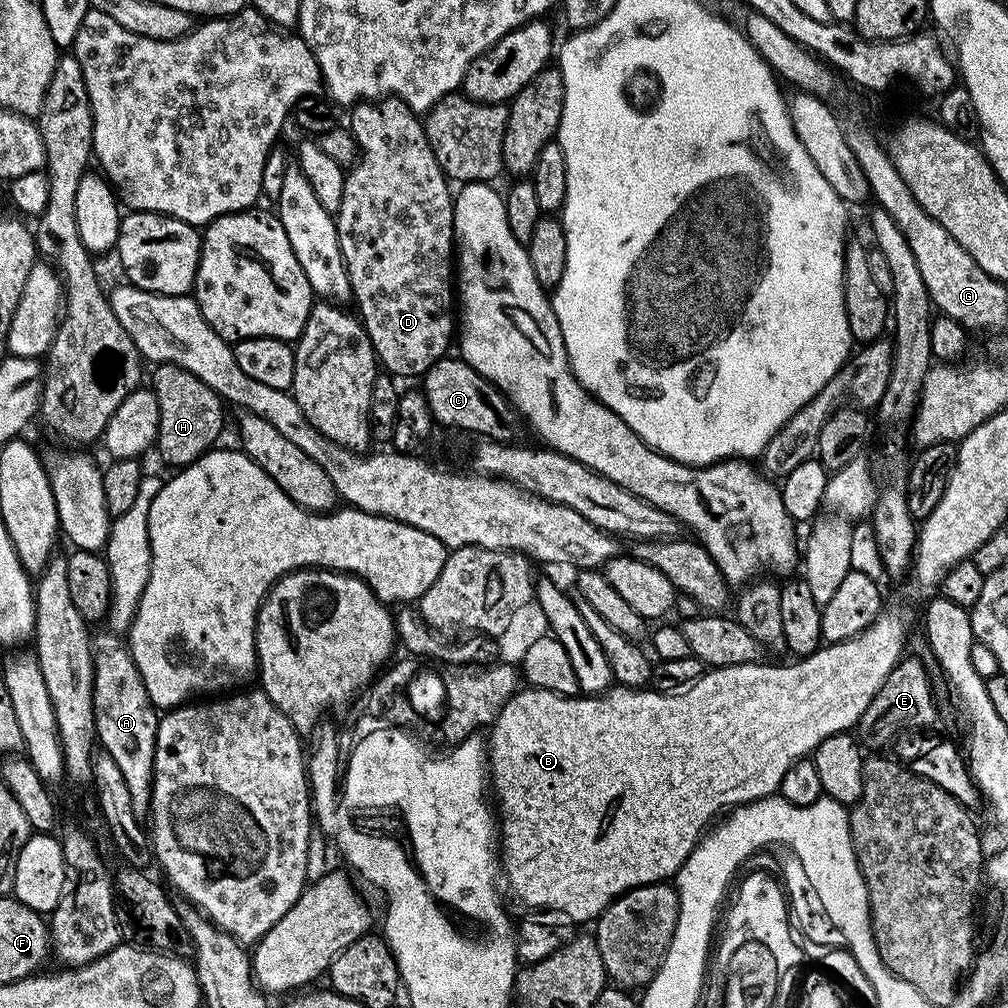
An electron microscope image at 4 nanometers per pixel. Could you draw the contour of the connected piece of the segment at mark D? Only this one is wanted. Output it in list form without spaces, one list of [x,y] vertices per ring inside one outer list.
[[[381,98],[375,102],[360,102],[351,109],[351,112],[350,131],[353,140],[356,141],[358,159],[347,169],[342,190],[342,204],[334,213],[334,219],[338,234],[338,246],[342,250],[342,258],[346,262],[346,270],[352,287],[352,300],[354,305],[356,304],[355,311],[358,313],[358,319],[370,338],[373,350],[376,351],[379,367],[385,373],[396,378],[401,378],[400,376],[420,378],[423,377],[426,370],[430,370],[430,366],[434,366],[434,362],[445,359],[449,355],[448,347],[451,344],[453,347],[454,344],[454,233],[452,230],[454,192],[453,189],[448,189],[450,181],[445,176],[442,166],[430,146],[421,117],[412,111],[405,100]]]

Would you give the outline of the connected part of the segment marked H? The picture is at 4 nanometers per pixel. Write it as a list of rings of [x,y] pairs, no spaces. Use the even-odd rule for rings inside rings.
[[[156,364],[153,369],[150,387],[158,400],[158,434],[154,445],[155,451],[160,451],[161,458],[168,464],[176,464],[175,466],[193,464],[199,456],[203,456],[219,441],[216,439],[224,428],[225,401],[221,400],[217,392],[210,390],[210,386],[202,382],[202,378],[194,378],[194,374],[190,374],[190,370],[182,366]]]

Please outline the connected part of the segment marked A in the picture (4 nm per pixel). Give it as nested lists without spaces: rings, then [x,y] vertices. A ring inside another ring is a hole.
[[[105,630],[92,636],[92,661],[96,739],[103,752],[110,754],[122,770],[122,779],[130,790],[130,802],[134,802],[134,814],[147,817],[152,801],[154,746],[161,713],[150,702],[150,694],[146,694],[146,686],[132,652],[117,633]]]

